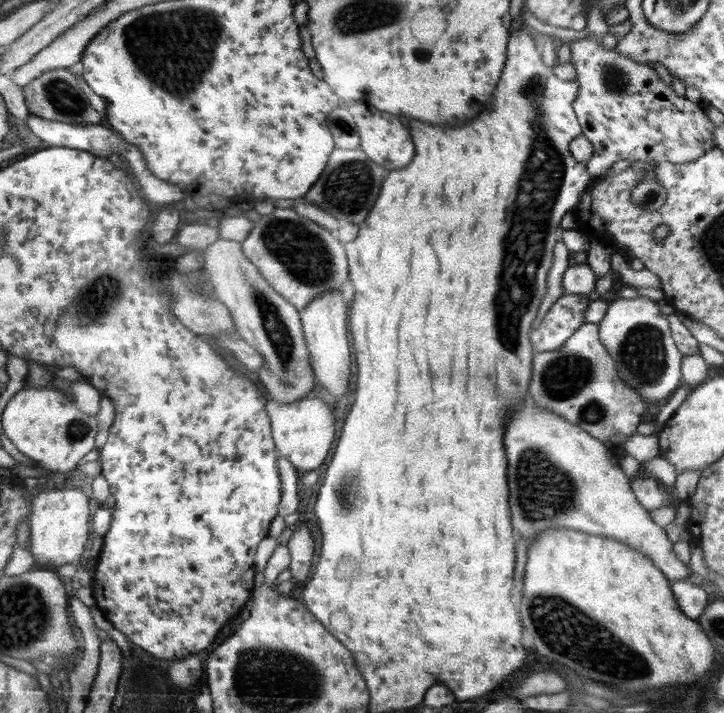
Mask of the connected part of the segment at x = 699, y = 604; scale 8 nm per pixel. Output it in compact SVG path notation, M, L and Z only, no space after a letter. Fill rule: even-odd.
M688 579L676 580L671 583L674 598L682 613L696 623L704 613L708 604L708 596L702 587L694 585Z

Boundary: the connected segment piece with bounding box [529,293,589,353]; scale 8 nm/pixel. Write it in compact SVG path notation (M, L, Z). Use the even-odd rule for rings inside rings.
M564 293L550 307L544 319L529 334L535 352L558 350L585 322L587 295Z

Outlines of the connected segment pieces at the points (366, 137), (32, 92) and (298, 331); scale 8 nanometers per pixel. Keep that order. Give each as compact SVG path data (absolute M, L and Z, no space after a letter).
M348 101L344 104L357 124L359 148L362 148L362 152L372 162L380 164L388 170L404 168L406 164L410 164L410 160L414 158L416 152L414 152L414 143L407 124L402 124L396 116L390 116L389 112L379 111L376 107L362 101Z
M51 69L32 79L23 86L23 95L28 110L40 118L66 124L104 124L103 117L88 102L87 95L81 89L75 74L70 69Z
M219 238L200 253L204 254L204 271L213 284L214 294L229 308L235 332L264 357L264 364L257 370L258 384L262 384L270 398L280 404L306 397L314 388L315 372L299 310L260 275L258 268L243 253L241 242Z

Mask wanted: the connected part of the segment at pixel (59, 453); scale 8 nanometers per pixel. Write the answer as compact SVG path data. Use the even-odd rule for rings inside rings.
M22 388L16 392L2 414L2 426L22 454L54 474L69 473L77 468L80 460L94 450L94 437L99 428L94 416L80 412L64 394L50 388Z

